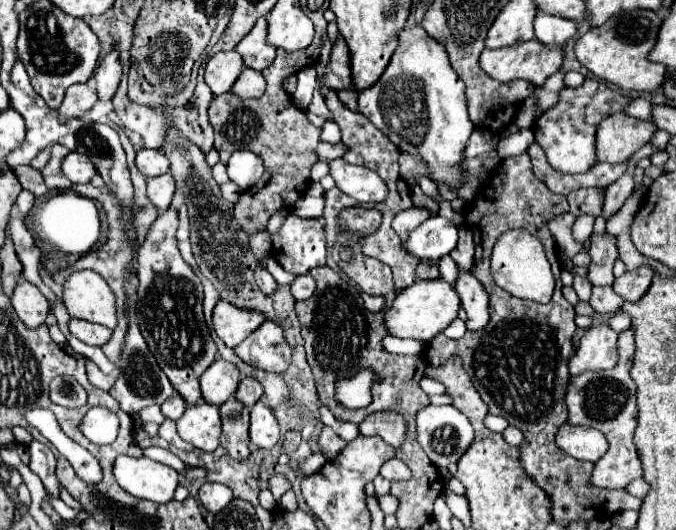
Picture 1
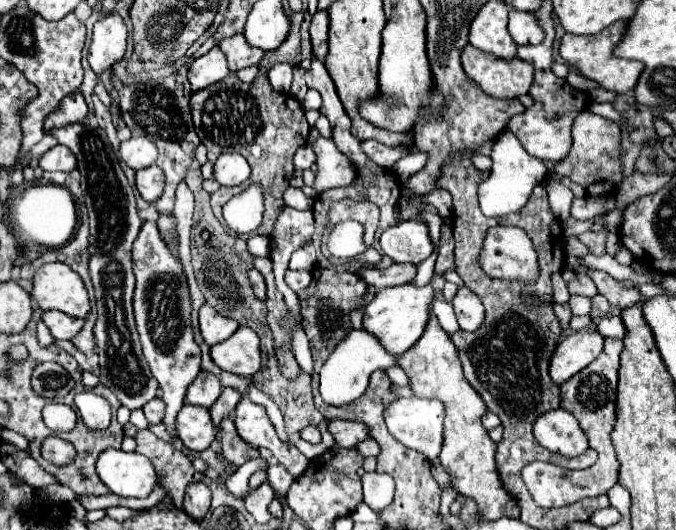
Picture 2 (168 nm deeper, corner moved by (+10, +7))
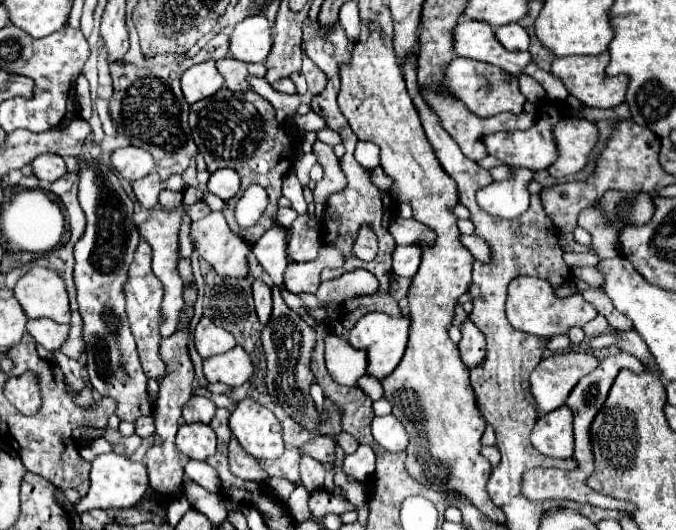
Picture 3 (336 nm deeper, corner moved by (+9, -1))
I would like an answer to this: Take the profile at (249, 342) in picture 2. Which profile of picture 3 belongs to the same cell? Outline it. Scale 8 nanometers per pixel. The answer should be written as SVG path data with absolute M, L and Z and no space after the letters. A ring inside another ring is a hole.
M235 346L229 352L205 358L203 372L209 382L225 382L229 386L241 386L253 376L253 362L241 346Z

